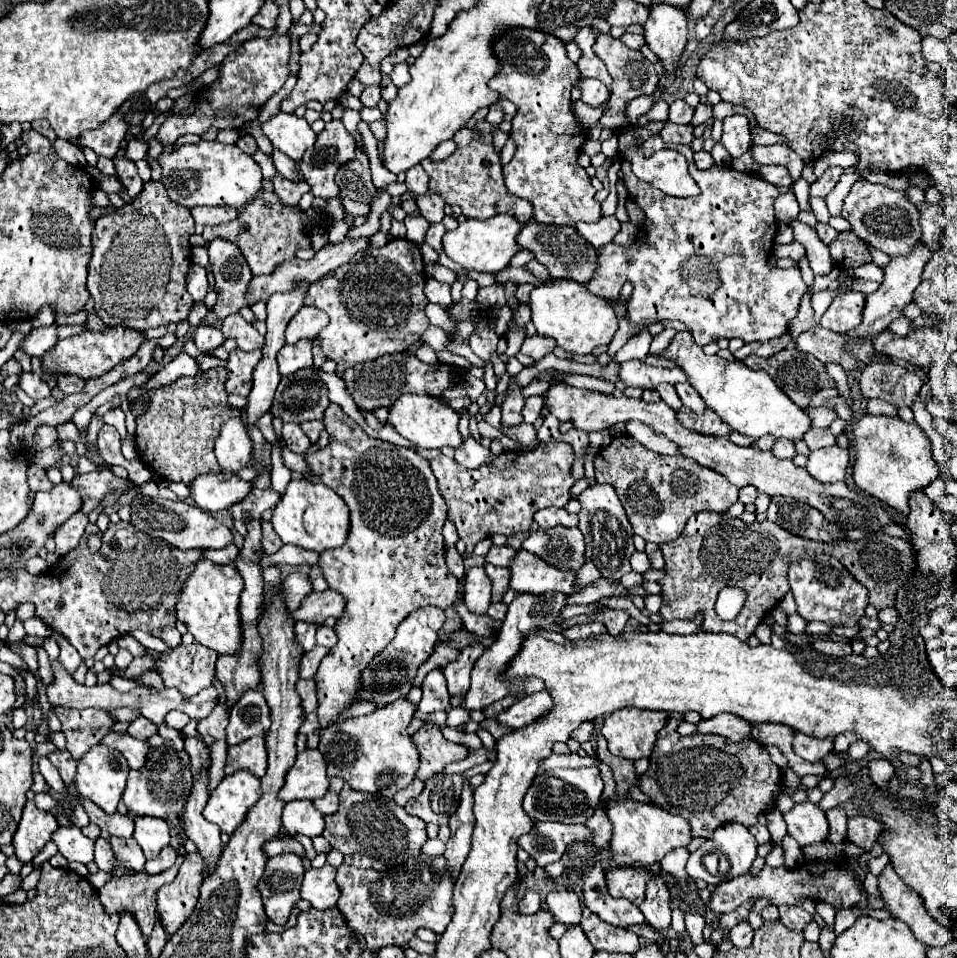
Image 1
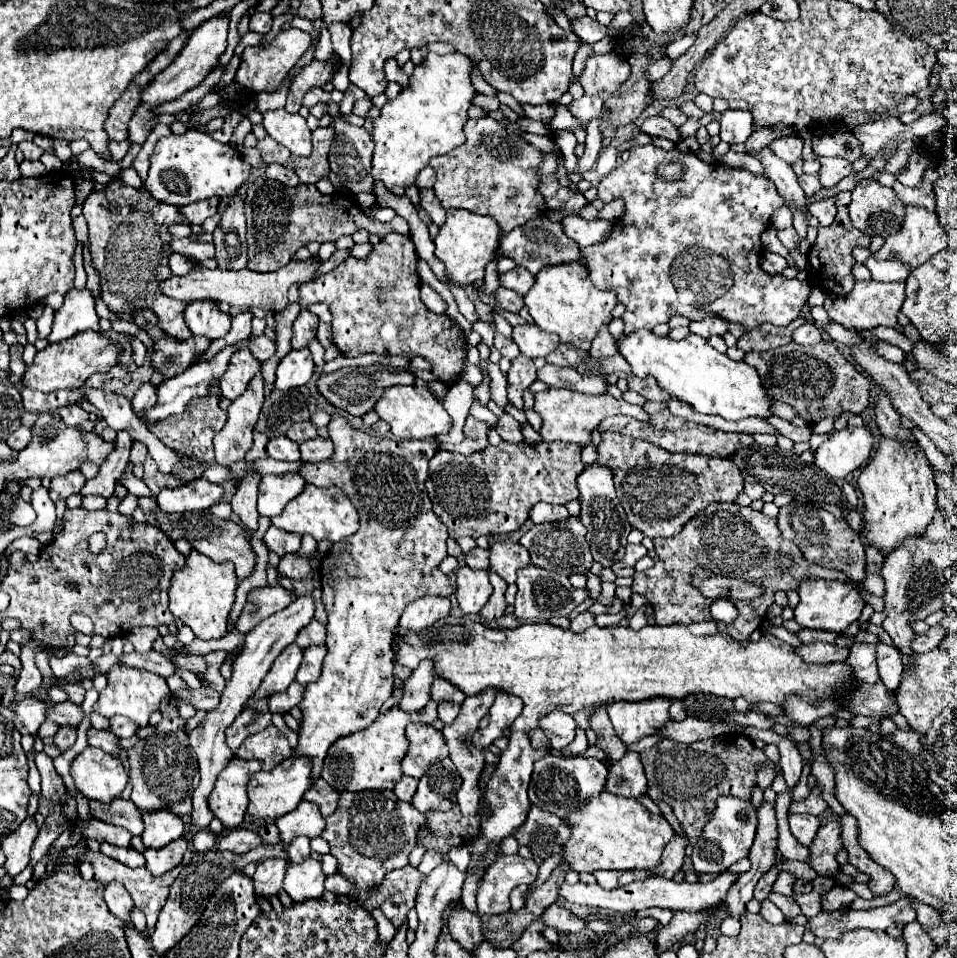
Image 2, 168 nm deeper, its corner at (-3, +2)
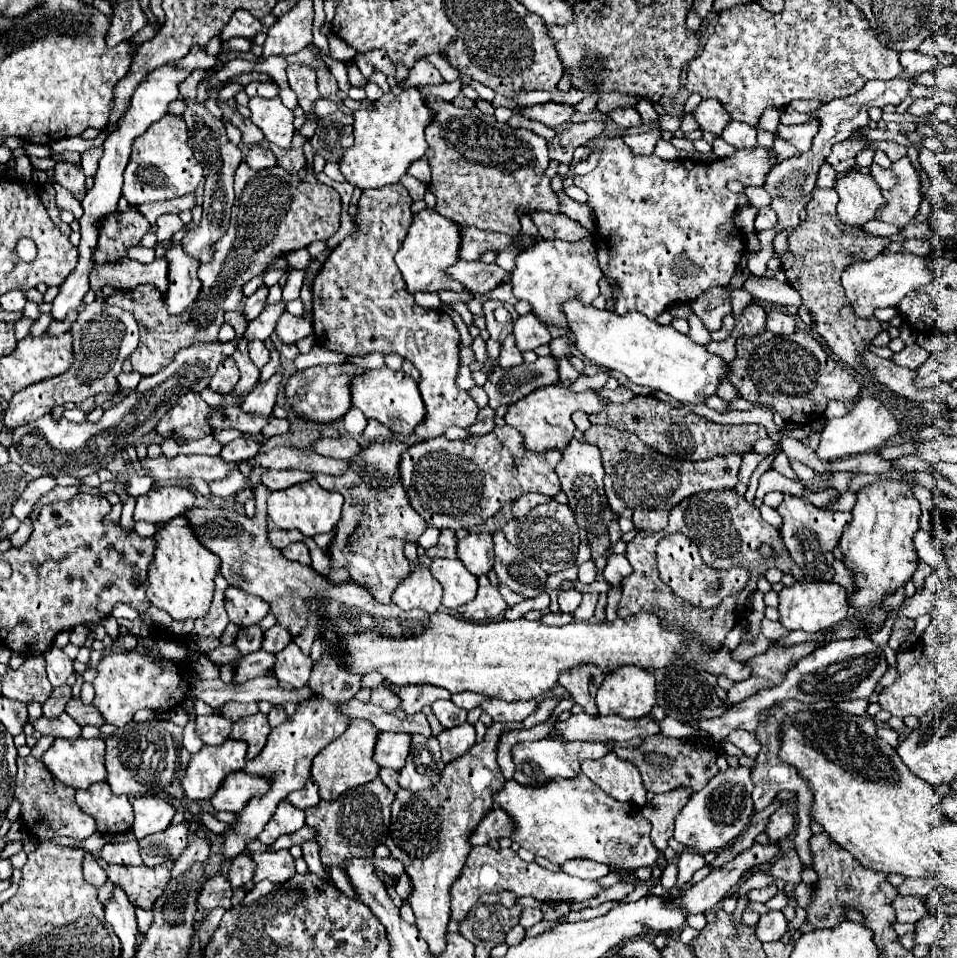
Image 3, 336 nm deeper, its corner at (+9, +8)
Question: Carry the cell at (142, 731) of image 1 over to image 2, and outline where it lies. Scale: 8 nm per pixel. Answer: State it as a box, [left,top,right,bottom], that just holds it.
[109,715,137,739]

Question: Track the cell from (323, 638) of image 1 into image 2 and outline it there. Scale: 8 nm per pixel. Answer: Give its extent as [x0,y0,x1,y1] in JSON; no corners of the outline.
[295,619,325,647]

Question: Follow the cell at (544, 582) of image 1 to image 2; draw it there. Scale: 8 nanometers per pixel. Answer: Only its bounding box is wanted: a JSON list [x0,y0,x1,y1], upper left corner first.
[489,539,531,583]

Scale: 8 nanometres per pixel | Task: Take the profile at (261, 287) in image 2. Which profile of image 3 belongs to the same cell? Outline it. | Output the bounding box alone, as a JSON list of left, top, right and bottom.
[91,257,169,293]

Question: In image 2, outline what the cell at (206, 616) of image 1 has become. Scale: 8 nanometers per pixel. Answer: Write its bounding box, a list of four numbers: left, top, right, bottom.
[169,549,237,639]

